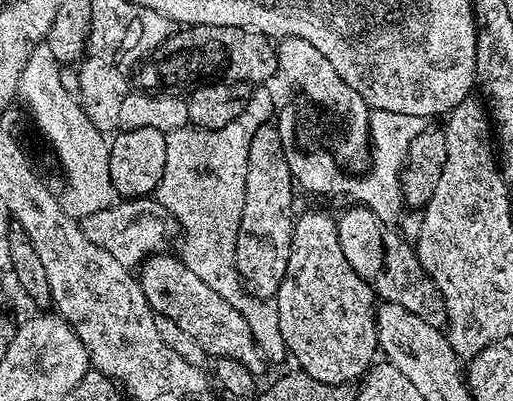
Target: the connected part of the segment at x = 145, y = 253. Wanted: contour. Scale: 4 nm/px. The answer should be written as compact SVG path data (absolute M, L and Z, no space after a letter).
M150 196L118 200L112 207L83 217L80 225L83 234L96 244L96 248L104 248L104 252L111 254L112 260L120 260L120 264L127 268L141 267L154 254L167 253L174 242L174 230L176 234L176 223L170 211Z

